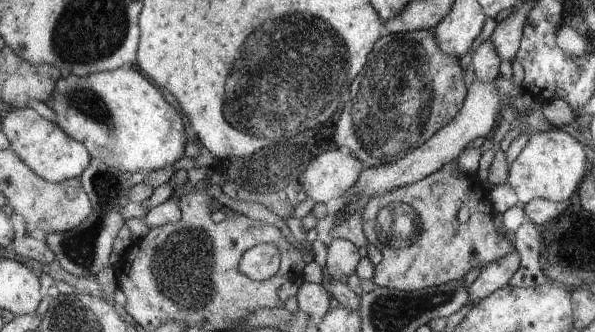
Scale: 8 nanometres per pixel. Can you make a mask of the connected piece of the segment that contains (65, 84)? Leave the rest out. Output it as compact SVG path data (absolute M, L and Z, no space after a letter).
M134 68L101 71L82 77L72 74L62 76L46 105L56 115L54 123L72 139L83 143L91 152L92 158L99 159L108 167L130 174L135 172L148 174L165 166L172 166L178 158L182 158L184 146L182 138L186 130L180 114L164 100L156 86Z

